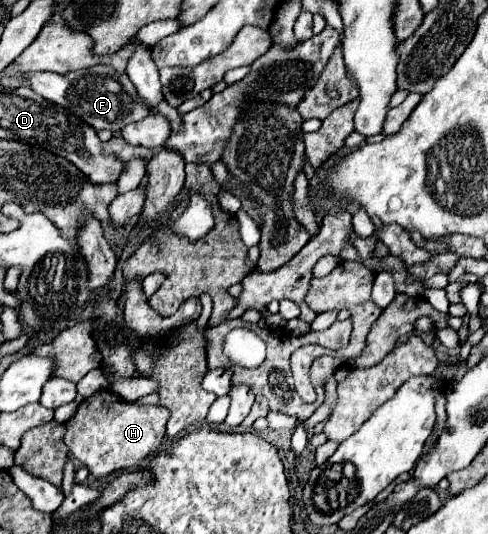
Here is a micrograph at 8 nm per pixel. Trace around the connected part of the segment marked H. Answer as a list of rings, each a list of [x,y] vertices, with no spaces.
[[[104,389],[84,399],[78,405],[74,417],[66,421],[64,443],[70,449],[72,457],[86,465],[96,479],[102,479],[120,469],[140,467],[152,455],[156,455],[166,435],[168,419],[170,411],[166,407],[130,403],[116,395],[112,389]]]

